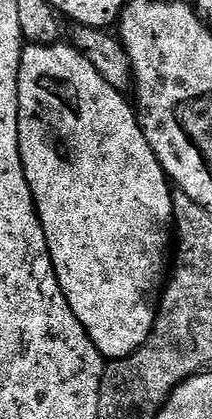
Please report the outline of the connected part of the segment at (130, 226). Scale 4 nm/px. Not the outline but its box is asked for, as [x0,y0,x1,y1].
[19,44,173,360]

